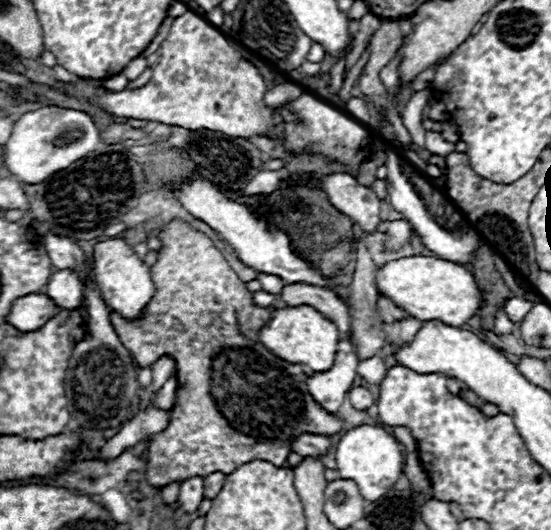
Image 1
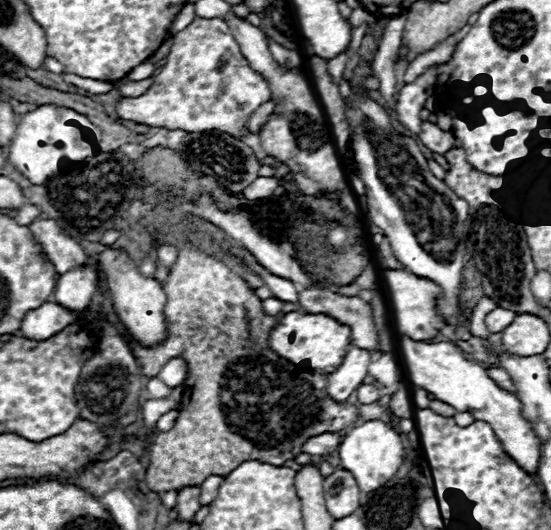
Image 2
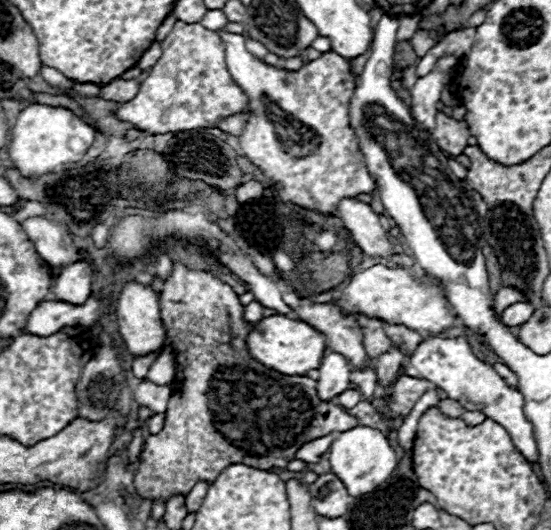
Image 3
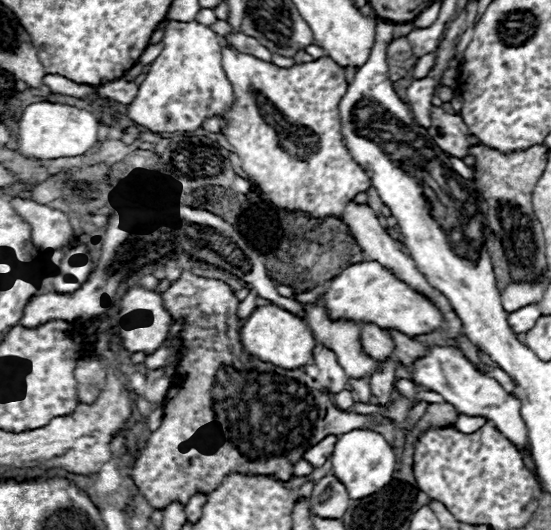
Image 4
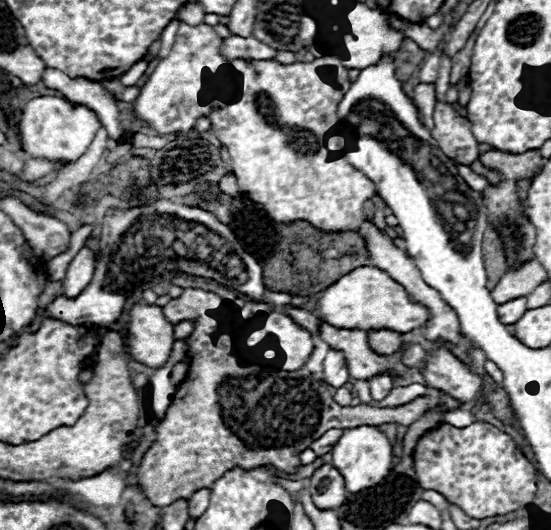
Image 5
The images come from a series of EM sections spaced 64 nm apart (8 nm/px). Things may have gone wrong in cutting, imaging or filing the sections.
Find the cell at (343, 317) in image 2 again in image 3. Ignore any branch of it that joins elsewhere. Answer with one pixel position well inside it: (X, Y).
(343, 334)

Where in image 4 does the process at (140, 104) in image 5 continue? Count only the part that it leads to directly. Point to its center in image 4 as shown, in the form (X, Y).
(189, 81)

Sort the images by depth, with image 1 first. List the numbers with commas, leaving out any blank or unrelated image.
1, 2, 3, 4, 5

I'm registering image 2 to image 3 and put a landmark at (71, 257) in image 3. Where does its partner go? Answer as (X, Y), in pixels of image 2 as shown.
(76, 256)

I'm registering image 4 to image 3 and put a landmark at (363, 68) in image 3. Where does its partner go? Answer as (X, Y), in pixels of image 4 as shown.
(360, 73)

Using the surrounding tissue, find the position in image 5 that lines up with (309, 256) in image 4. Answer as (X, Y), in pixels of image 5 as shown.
(311, 261)

